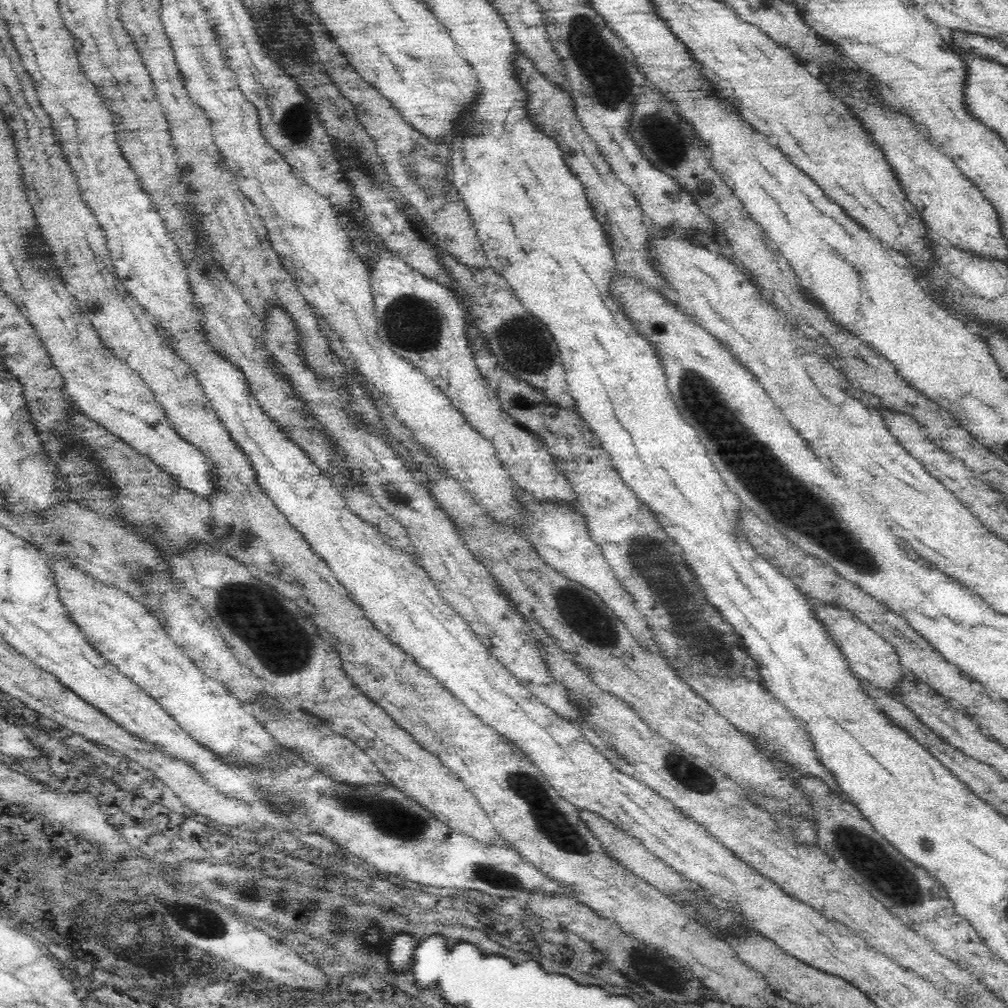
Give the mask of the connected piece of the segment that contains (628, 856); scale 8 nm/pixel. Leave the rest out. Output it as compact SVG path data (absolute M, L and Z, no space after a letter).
M581 809L581 819L588 825L593 835L602 843L604 850L608 854L611 854L620 864L626 868L630 868L636 876L643 878L667 896L670 895L670 892L676 892L684 884L688 884L688 881L684 881L683 875L670 868L663 860L652 854L640 840L630 836L626 831L614 825L614 823L586 809Z

